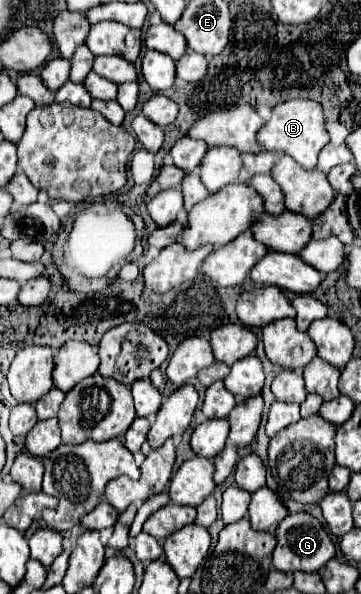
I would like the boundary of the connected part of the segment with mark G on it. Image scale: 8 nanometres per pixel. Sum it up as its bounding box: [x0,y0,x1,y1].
[273,512,337,572]

